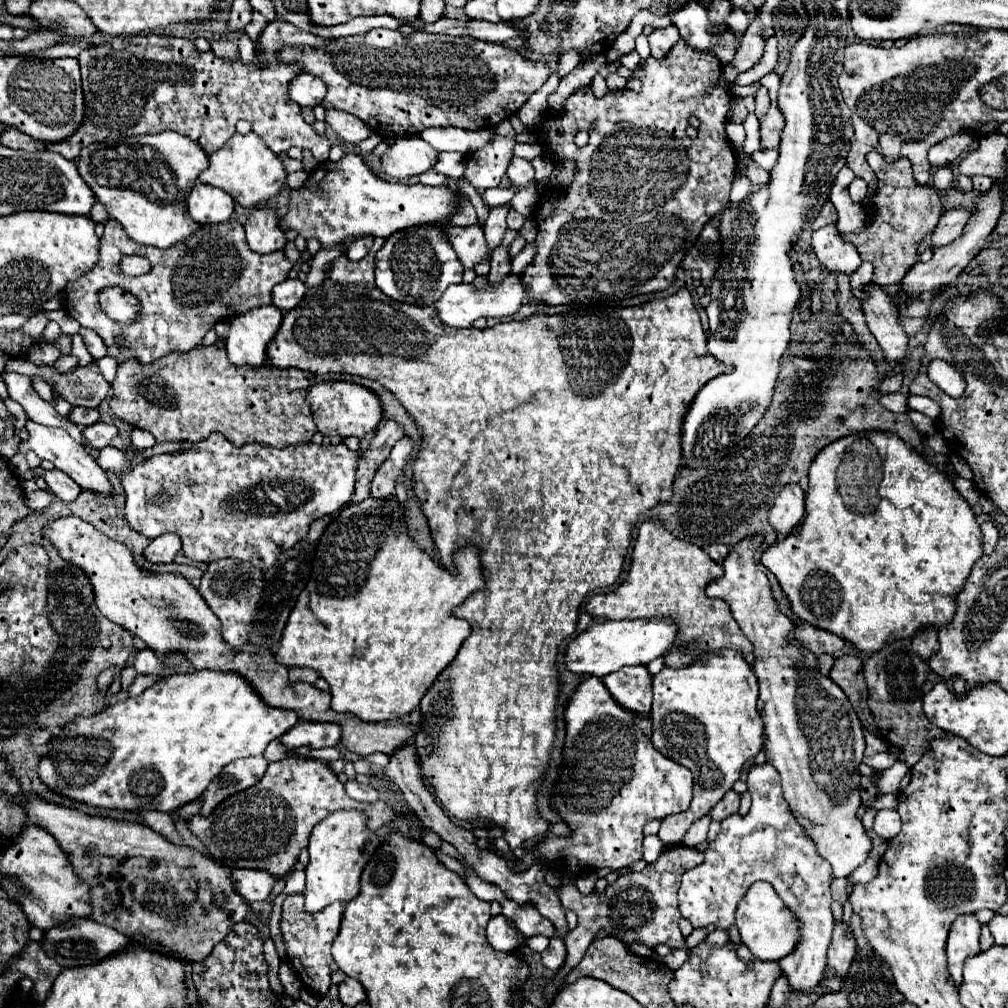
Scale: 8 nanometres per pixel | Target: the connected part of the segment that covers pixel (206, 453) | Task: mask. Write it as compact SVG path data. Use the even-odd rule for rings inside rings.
M212 433L206 441L200 441L192 445L186 453L168 453L168 455L156 455L148 461L142 461L136 467L130 467L124 453L116 447L104 447L100 449L100 457L96 459L102 469L114 469L122 477L122 487L126 491L126 521L128 525L148 537L160 537L164 533L176 533L182 539L182 551L184 555L194 563L212 563L224 557L234 557L240 561L248 561L262 571L270 569L276 561L276 557L290 549L296 541L306 537L308 527L314 519L326 517L334 511L338 511L352 495L354 495L354 481L356 481L356 461L360 459L360 453L350 451L346 445L316 445L312 441L292 445L286 449L272 449L262 445L244 445L234 447L224 435ZM262 481L302 481L312 489L312 497L306 505L300 509L294 509L290 513L280 515L260 515L260 513L240 513L234 509L234 503L240 493L246 493L254 489Z

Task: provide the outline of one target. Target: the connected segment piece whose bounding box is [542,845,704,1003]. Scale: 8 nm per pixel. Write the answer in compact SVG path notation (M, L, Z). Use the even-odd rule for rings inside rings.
M686 845L666 847L666 851L662 851L662 855L654 863L646 865L646 869L642 873L620 875L616 879L616 883L606 889L604 895L610 893L610 903L614 901L612 907L600 903L600 899L604 899L604 897L598 897L596 893L592 893L588 897L578 895L578 899L576 899L574 897L574 883L564 883L560 887L558 895L560 895L560 901L562 901L564 909L570 909L578 915L578 927L574 931L570 931L568 937L564 937L566 939L566 949L568 949L568 961L564 961L564 969L560 969L552 977L552 981L546 983L544 993L542 993L544 999L548 1003L552 1001L552 997L562 987L564 977L582 961L590 941L598 935L600 929L606 929L612 937L622 937L624 943L640 941L648 947L656 947L658 943L666 943L672 949L684 949L686 943L684 943L684 937L678 929L678 921L680 921L680 909L678 909L680 879L688 869L700 865L702 861L704 861L704 853L698 853L692 847L686 847Z

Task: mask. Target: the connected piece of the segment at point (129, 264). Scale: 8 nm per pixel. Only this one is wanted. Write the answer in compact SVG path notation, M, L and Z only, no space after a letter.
M140 255L124 257L120 267L122 267L122 273L126 273L126 275L134 275L134 277L144 275L144 273L150 271L150 263L148 263L148 259L146 259L146 257L140 257Z

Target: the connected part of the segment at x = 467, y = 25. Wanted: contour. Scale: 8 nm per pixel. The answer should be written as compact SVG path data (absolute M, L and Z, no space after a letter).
M440 17L438 21L420 27L424 33L436 33L436 35L452 35L452 37L476 37L480 41L492 41L492 43L504 43L508 39L520 37L522 31L512 27L506 21L500 23L488 23L488 21L458 21L458 19L446 19Z

